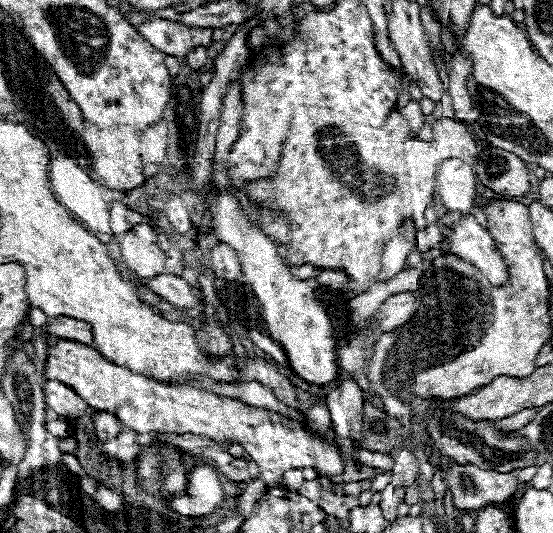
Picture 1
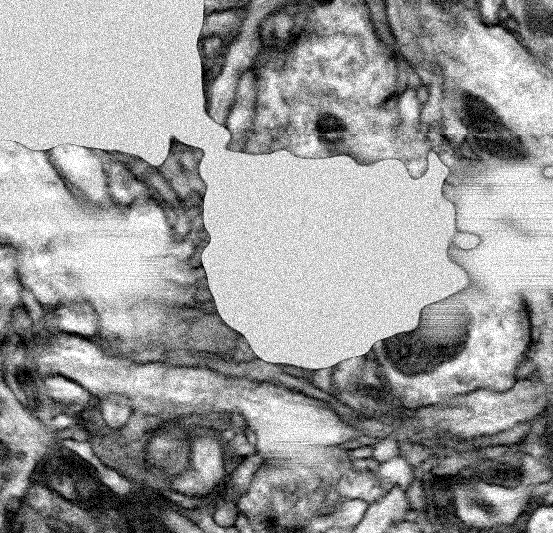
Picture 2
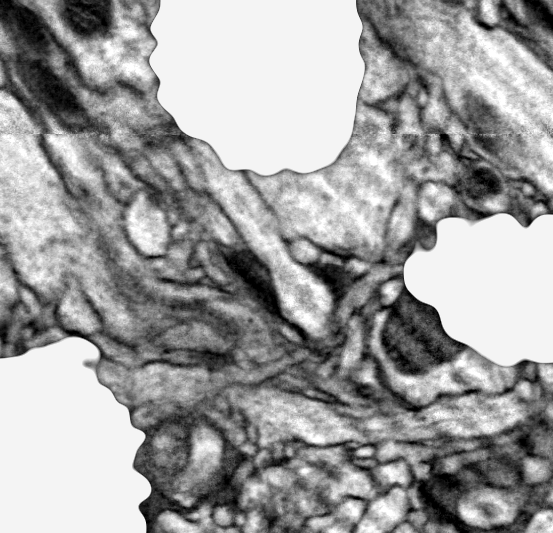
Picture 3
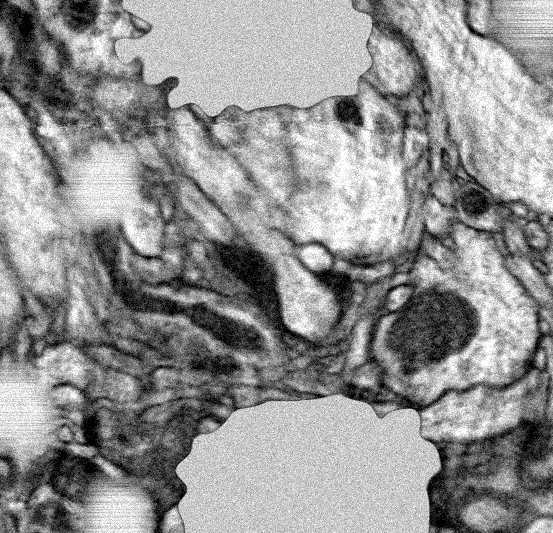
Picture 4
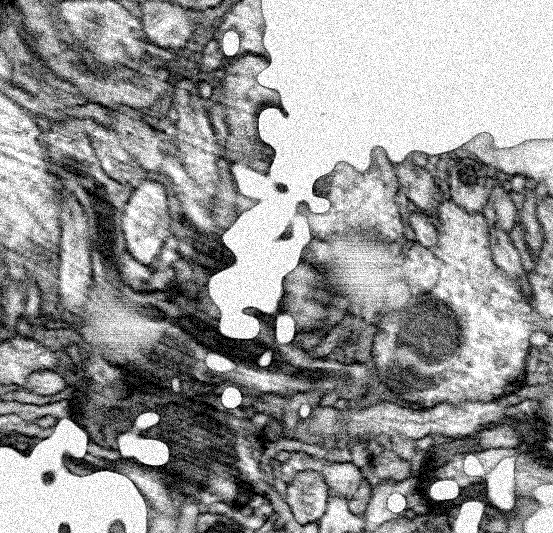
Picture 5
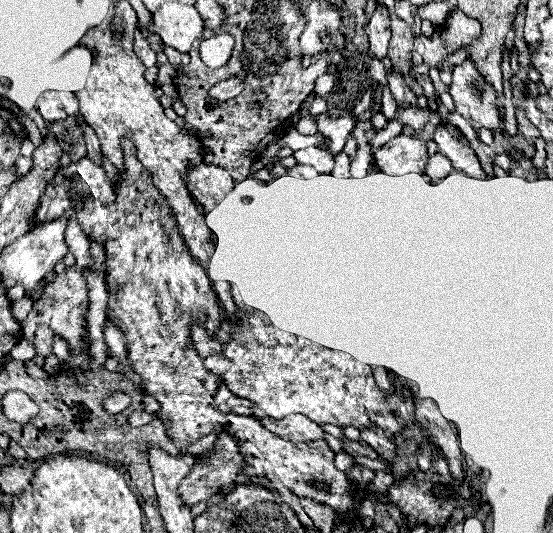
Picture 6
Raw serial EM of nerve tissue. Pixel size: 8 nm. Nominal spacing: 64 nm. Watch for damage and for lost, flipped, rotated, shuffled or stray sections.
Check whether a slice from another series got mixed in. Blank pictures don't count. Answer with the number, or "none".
6

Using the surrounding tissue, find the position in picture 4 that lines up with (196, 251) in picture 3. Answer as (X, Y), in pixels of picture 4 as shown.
(192, 251)

